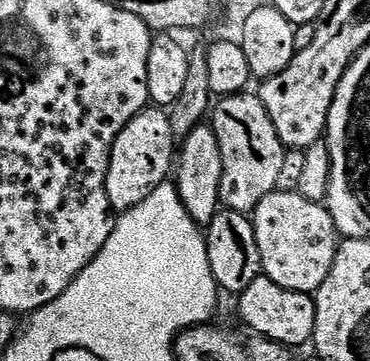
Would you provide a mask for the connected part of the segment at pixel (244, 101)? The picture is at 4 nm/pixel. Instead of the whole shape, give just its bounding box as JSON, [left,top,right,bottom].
[211,92,287,214]

